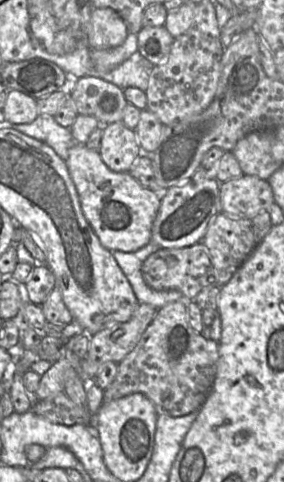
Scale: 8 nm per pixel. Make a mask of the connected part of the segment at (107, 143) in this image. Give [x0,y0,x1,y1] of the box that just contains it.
[99,121,141,172]

